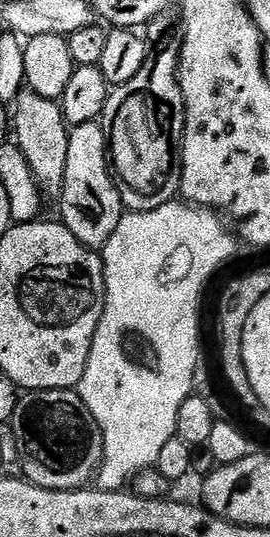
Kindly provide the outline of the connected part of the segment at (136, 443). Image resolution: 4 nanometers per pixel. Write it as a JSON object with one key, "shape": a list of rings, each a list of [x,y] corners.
{"shape":[[[175,199],[169,201],[164,207],[156,207],[156,211],[123,212],[120,223],[116,223],[116,231],[112,231],[108,243],[103,245],[100,250],[104,265],[104,283],[106,284],[104,315],[100,315],[96,335],[92,339],[88,367],[84,367],[84,375],[76,386],[76,392],[84,399],[88,411],[92,411],[102,432],[102,463],[98,466],[96,474],[97,488],[125,490],[128,483],[133,482],[140,469],[157,466],[164,443],[168,443],[168,439],[176,436],[176,415],[180,415],[180,403],[184,403],[184,399],[188,399],[195,392],[194,372],[198,369],[198,308],[202,305],[202,292],[206,289],[206,281],[212,280],[214,272],[234,253],[236,237],[231,230],[231,234],[226,230],[225,224],[227,225],[227,222],[215,210],[195,207]]]}

